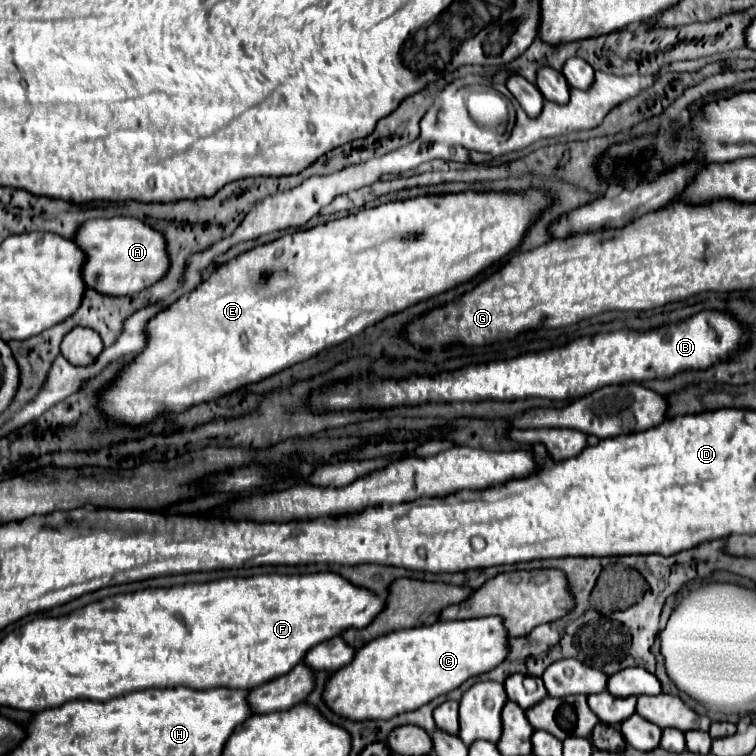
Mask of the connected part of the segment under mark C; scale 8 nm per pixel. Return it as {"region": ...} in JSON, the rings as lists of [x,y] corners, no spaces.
{"region":[[[484,616],[472,620],[438,620],[432,626],[412,628],[404,632],[392,632],[390,636],[380,636],[360,648],[354,660],[336,670],[326,684],[324,700],[326,704],[340,716],[350,720],[390,720],[402,712],[418,710],[420,706],[432,702],[438,696],[444,696],[464,684],[472,676],[480,676],[484,672],[494,670],[508,656],[508,630],[500,616]]]}

